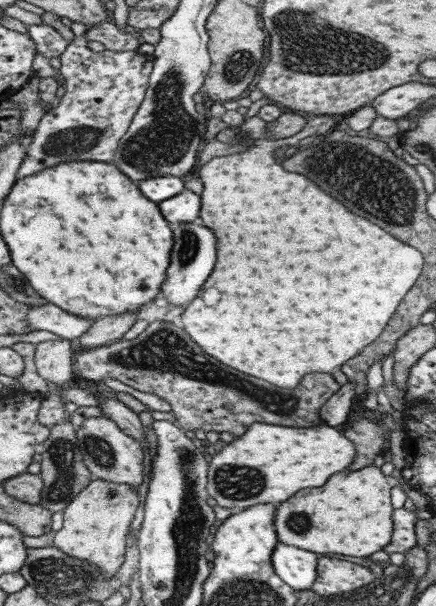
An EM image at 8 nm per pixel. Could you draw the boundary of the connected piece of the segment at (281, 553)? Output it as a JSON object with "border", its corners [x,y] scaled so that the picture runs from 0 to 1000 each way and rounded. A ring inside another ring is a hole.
{"border":[[[635,894],[619,919],[633,950],[679,974],[706,974],[725,954],[725,914]]]}

